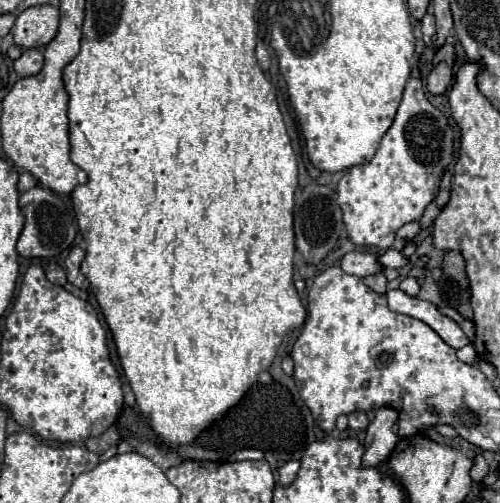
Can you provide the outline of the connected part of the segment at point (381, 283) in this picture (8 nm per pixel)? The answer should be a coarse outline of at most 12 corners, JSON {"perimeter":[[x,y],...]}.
{"perimeter":[[383,271],[363,279],[375,293],[385,293],[387,279]]}

